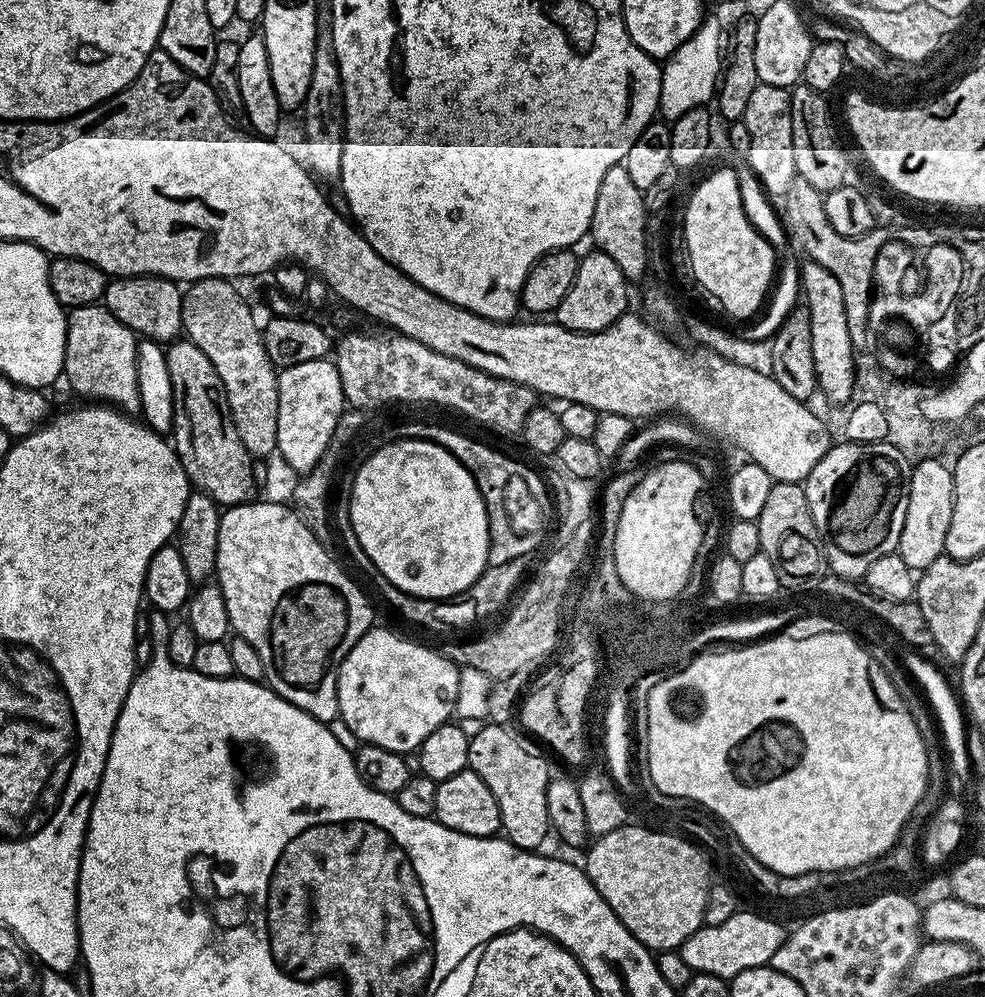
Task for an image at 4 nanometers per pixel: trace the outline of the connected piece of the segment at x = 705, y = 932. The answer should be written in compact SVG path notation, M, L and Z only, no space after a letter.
M738 910L726 918L722 926L704 924L697 932L690 934L690 938L686 938L678 951L682 958L686 958L686 966L690 966L693 973L705 972L731 981L742 970L771 965L774 950L782 946L785 935L786 928L778 921L768 916L759 916L756 912Z

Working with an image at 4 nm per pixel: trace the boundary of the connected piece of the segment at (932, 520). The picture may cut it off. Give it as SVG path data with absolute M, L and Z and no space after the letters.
M917 459L912 464L910 502L906 506L906 522L902 522L900 547L902 562L913 570L923 570L944 555L946 530L950 530L950 514L954 514L954 478L951 467L943 460Z

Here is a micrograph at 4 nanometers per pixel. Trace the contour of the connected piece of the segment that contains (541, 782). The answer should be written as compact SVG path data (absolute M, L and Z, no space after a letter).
M485 723L468 742L468 768L490 786L494 802L498 802L500 826L509 842L519 848L539 849L540 843L550 836L547 814L547 788L550 781L548 764L539 752L512 733L511 727L503 724Z

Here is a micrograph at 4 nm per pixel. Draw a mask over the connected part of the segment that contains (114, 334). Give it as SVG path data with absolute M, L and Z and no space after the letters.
M87 304L71 309L68 316L68 337L64 351L63 375L80 396L89 396L92 402L119 408L129 414L140 412L136 346L138 337L114 314L100 304Z

